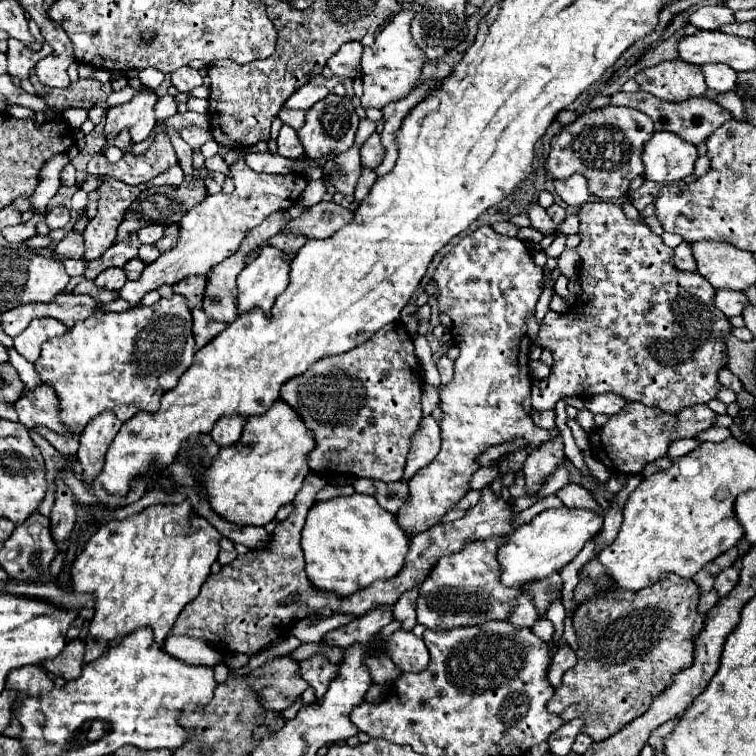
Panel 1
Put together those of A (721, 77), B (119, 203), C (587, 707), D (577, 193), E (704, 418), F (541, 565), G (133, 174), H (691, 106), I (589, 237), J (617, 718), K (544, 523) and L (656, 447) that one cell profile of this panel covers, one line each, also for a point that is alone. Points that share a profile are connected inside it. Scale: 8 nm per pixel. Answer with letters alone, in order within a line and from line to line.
A
B
C J
D
E L
F K
G
H
I

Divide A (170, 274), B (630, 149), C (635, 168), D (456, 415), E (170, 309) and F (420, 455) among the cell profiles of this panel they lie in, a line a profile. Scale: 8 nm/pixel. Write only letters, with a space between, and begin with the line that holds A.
A
B C
D
E
F

